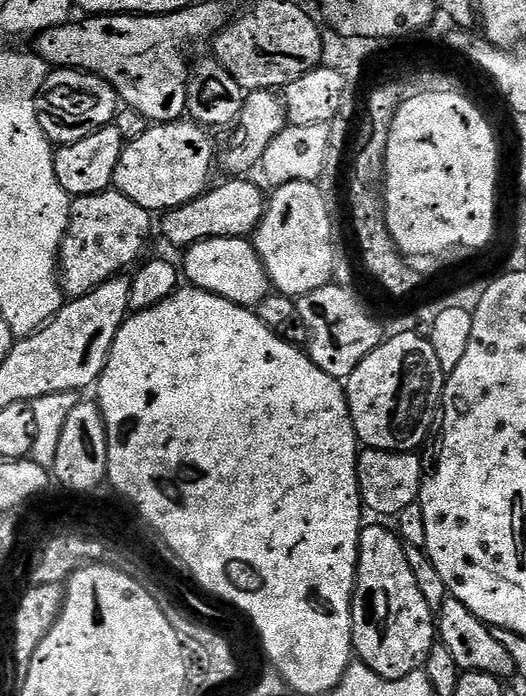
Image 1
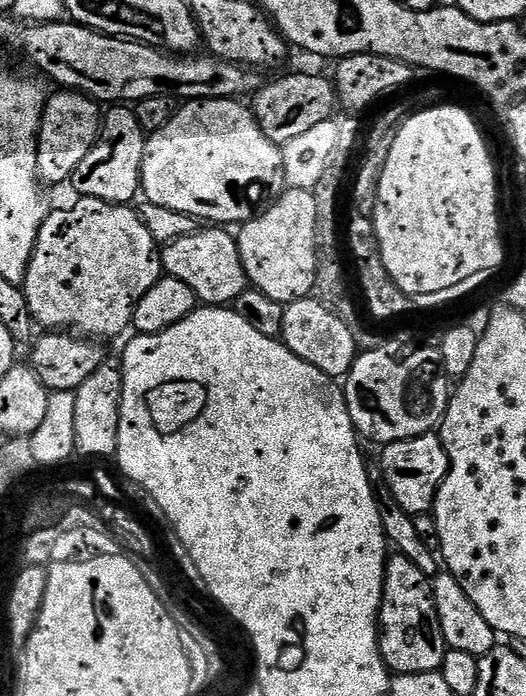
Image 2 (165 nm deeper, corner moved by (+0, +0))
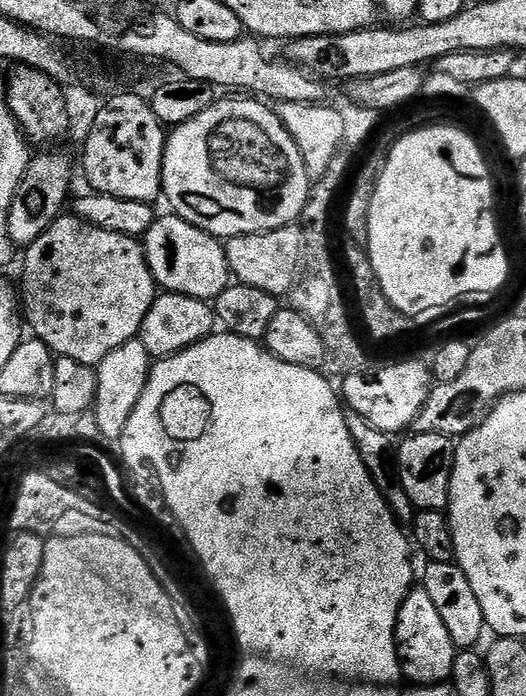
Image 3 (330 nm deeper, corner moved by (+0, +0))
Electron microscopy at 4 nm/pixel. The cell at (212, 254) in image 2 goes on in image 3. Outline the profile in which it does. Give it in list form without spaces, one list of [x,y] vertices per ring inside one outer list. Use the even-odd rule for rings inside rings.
[[[175,214],[161,215],[142,238],[144,253],[157,285],[164,292],[182,294],[209,302],[230,283],[228,259],[224,244],[217,237],[204,232],[198,226],[186,222]]]

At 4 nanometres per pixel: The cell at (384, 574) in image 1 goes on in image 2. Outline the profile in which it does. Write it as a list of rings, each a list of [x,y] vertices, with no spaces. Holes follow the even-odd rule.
[[[389,555],[384,571],[384,601],[380,607],[380,657],[393,673],[439,672],[446,645],[432,597],[432,580],[410,558]]]

